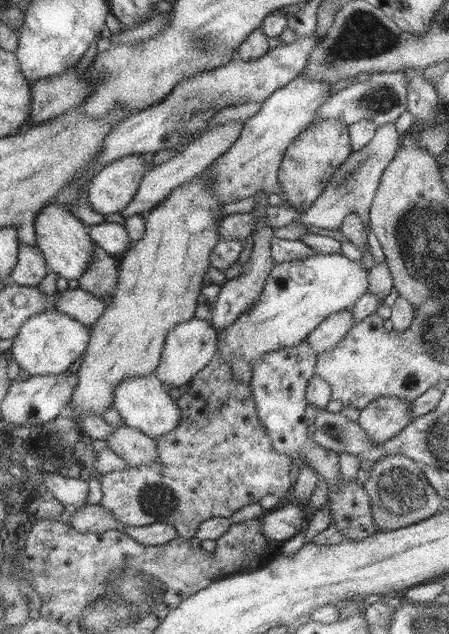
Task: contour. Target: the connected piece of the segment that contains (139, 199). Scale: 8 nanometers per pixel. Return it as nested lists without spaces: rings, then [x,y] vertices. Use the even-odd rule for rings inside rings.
[[[226,122],[226,124],[220,124],[220,126],[212,128],[210,131],[202,134],[200,138],[188,144],[188,146],[182,149],[182,152],[176,154],[174,158],[171,158],[161,165],[149,168],[143,175],[138,193],[136,193],[132,201],[124,207],[120,215],[126,219],[138,215],[142,213],[142,211],[150,211],[152,208],[155,208],[160,202],[166,199],[167,195],[174,188],[177,188],[184,182],[190,181],[193,177],[197,176],[197,173],[202,173],[216,158],[226,153],[237,140],[243,125],[242,122]]]

